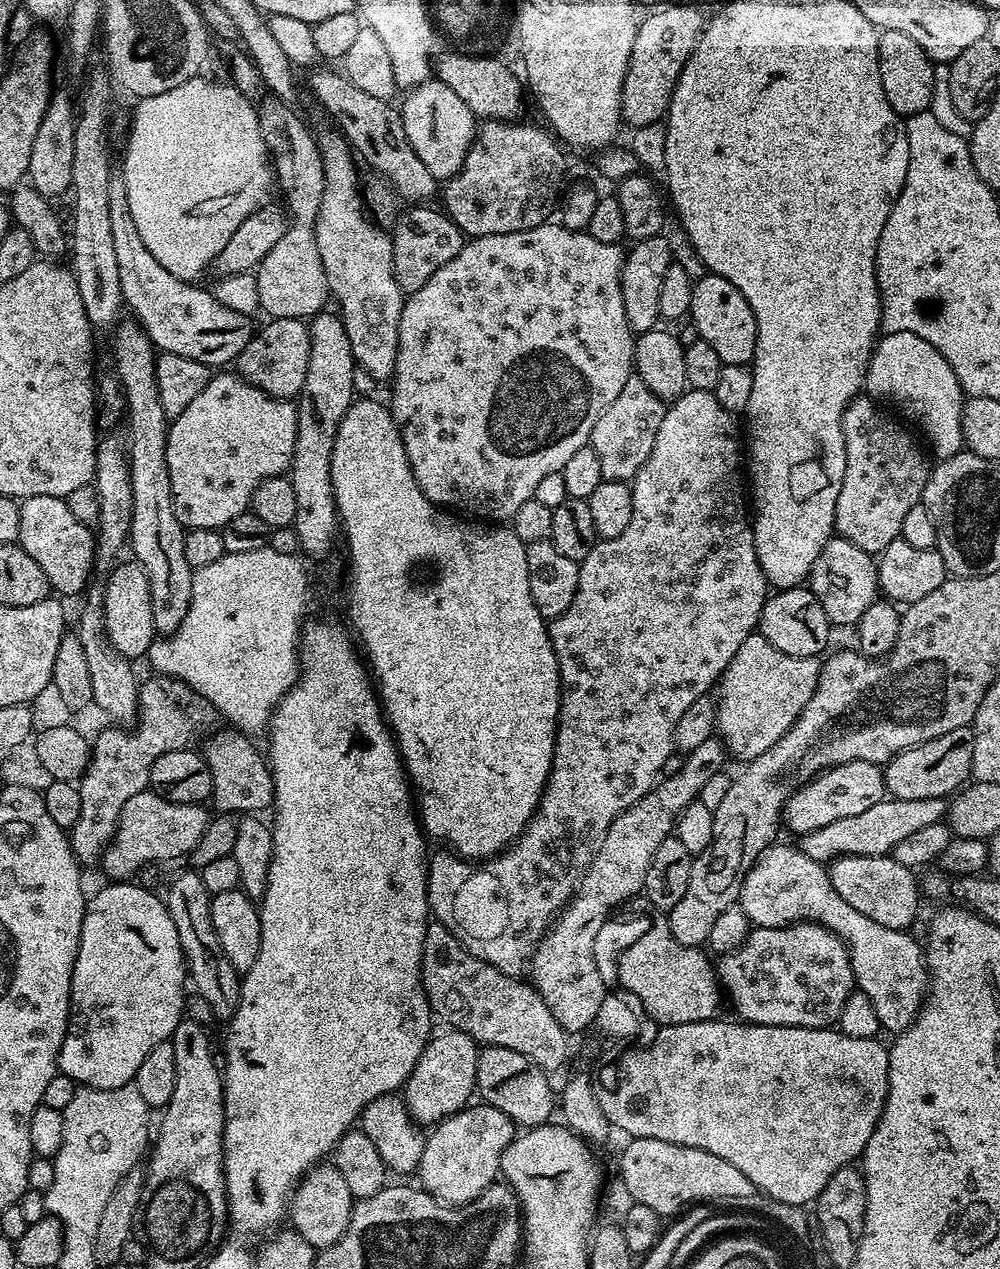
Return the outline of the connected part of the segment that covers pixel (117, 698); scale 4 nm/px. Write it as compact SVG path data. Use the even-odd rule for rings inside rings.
M95 586L89 587L86 592L86 597L88 596L88 604L84 604L80 608L80 621L77 622L76 628L74 628L74 634L80 641L82 642L82 650L86 650L86 663L88 663L89 669L90 669L90 686L94 686L94 694L92 695L92 704L95 705L95 707L100 707L102 711L105 712L106 715L109 716L109 721L115 722L117 725L120 726L128 726L135 721L139 711L140 711L140 686L141 681L139 679L136 680L136 672L134 669L132 669L133 661L129 659L127 656L123 656L122 653L120 653L118 650L114 650L114 646L111 644L111 642L108 641L108 635L106 634L106 626L104 625L104 589L103 587Z

